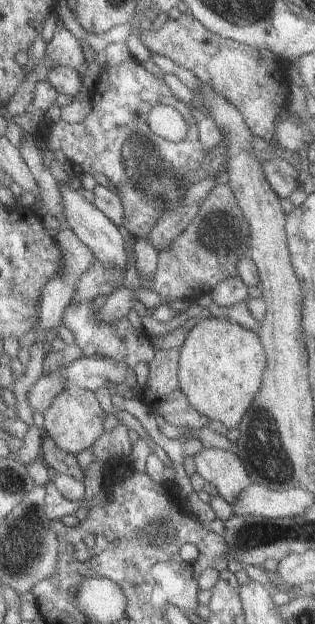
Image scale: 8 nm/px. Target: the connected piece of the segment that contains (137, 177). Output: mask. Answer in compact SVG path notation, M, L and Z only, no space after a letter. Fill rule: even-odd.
M132 58L118 65L105 63L102 66L102 73L95 89L90 94L92 100L92 111L81 121L81 123L66 123L63 119L51 121L49 133L47 133L47 147L50 151L63 157L68 164L75 163L81 167L83 173L102 174L109 179L109 182L117 191L119 200L122 202L124 219L122 225L135 238L148 238L151 235L157 219L160 217L164 205L160 204L159 197L165 197L169 189L175 187L177 179L183 181L184 176L190 171L201 168L200 162L207 155L204 148L201 148L198 139L198 128L192 115L191 106L177 100L172 91L167 87L161 78L155 77L146 71L143 65L136 63ZM158 104L164 104L181 113L183 120L187 123L188 133L181 142L169 142L155 136L146 123L149 111Z

